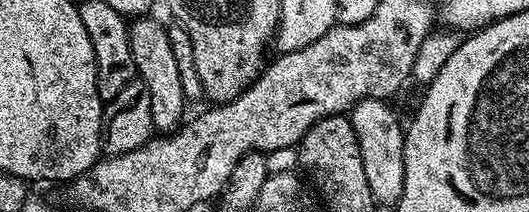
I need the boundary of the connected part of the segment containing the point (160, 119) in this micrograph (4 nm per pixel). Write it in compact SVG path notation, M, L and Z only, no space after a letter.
M136 16L131 19L128 27L130 52L136 69L135 77L144 82L150 92L150 116L153 127L160 132L171 132L181 125L185 117L186 99L182 92L182 76L178 73L178 63L174 61L174 51L170 49L168 26L152 17Z

